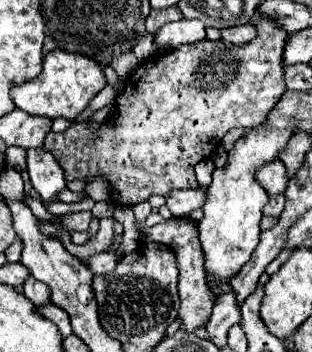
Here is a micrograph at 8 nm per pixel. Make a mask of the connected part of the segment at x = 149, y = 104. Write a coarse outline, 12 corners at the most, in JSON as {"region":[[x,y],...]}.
{"region":[[288,33],[178,45],[112,115],[48,133],[66,181],[112,203],[196,187],[230,129],[286,91]]}

